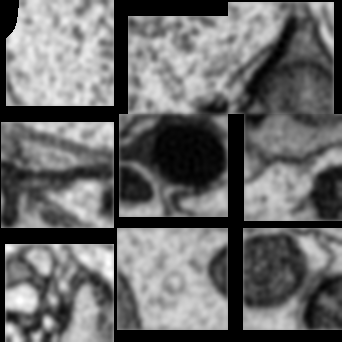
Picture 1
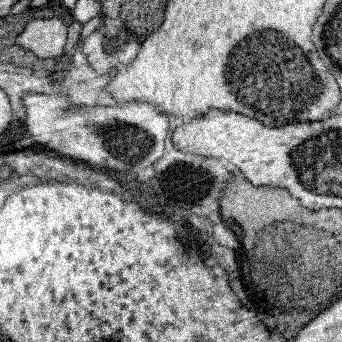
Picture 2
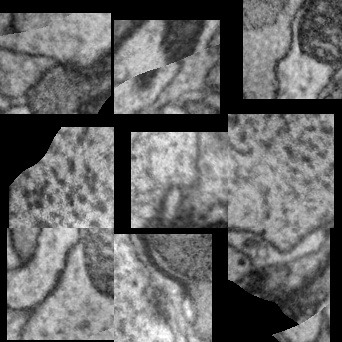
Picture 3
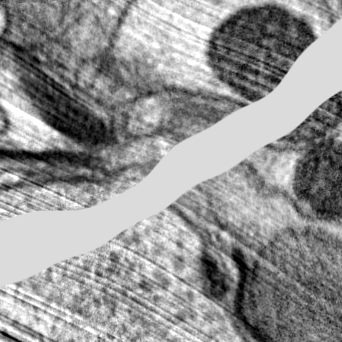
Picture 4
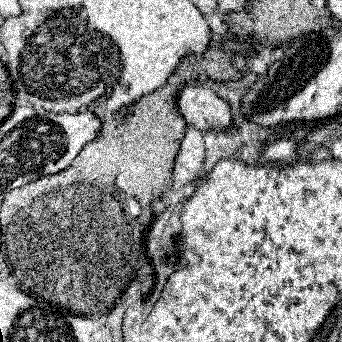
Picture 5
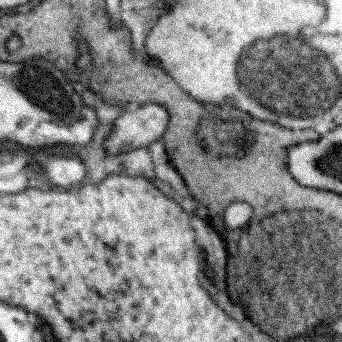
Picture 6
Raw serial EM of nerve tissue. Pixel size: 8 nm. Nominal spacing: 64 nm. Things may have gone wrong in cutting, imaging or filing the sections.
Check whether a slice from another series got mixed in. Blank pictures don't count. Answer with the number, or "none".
none

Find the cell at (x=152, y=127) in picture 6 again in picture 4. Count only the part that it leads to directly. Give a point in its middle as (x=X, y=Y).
(x=148, y=115)

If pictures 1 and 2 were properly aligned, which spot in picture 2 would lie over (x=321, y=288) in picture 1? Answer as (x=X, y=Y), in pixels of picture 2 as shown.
(x=329, y=65)

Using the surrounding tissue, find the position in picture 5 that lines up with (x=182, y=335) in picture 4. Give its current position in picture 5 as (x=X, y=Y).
(x=211, y=302)

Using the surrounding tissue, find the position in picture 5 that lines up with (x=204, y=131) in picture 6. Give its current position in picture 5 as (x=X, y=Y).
(x=152, y=117)

